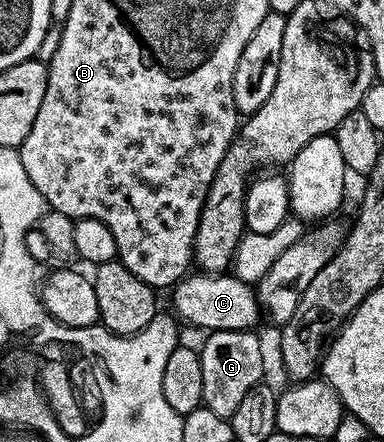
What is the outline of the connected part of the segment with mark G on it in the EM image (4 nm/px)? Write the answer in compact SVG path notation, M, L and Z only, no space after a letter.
M225 330L210 333L199 352L201 358L201 382L203 383L203 404L230 418L239 407L249 390L261 383L263 376L263 344L254 331L238 332Z

